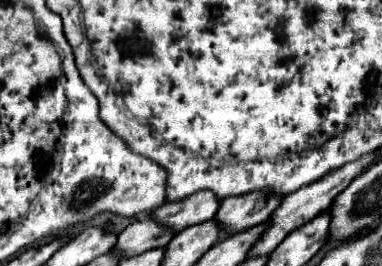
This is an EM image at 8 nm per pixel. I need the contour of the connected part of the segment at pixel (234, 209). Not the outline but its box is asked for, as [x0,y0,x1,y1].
[215,192,279,234]

